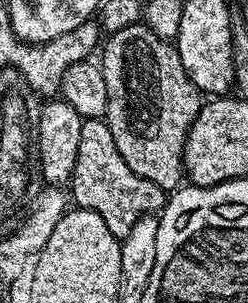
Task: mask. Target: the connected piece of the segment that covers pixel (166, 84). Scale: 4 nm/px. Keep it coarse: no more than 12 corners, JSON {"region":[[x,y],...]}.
{"region":[[144,22],[109,33],[104,119],[163,190],[204,103],[177,47]]}

